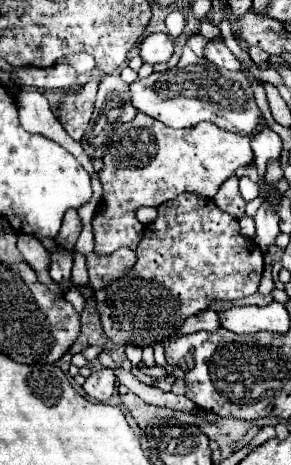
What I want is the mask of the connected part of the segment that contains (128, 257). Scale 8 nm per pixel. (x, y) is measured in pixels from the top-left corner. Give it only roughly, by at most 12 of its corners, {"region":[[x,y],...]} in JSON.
{"region":[[120,248],[112,256],[86,256],[90,286],[108,288],[126,276],[134,250]]}

